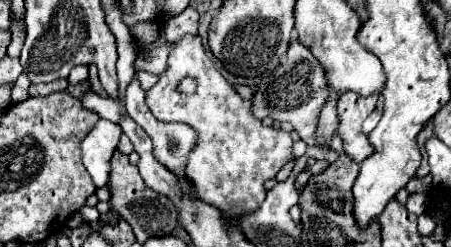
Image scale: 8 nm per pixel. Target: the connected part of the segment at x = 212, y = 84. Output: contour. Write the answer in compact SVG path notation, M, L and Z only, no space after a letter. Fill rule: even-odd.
M184 35L172 43L172 49L168 55L168 67L160 75L158 83L146 93L146 103L148 103L150 111L154 113L154 117L158 117L158 121L186 123L198 133L198 141L196 141L194 149L188 153L184 175L196 187L198 197L204 203L218 207L220 211L224 211L226 215L230 215L236 221L240 221L246 213L252 213L254 209L258 209L262 205L262 201L266 197L264 183L272 177L276 177L276 173L292 159L290 135L286 131L276 131L274 127L266 127L266 125L262 125L262 121L258 121L250 115L250 101L242 99L234 91L234 87L222 77L216 63L204 51L204 45L198 35ZM186 77L192 77L196 81L196 91L192 95L178 93L178 85Z

